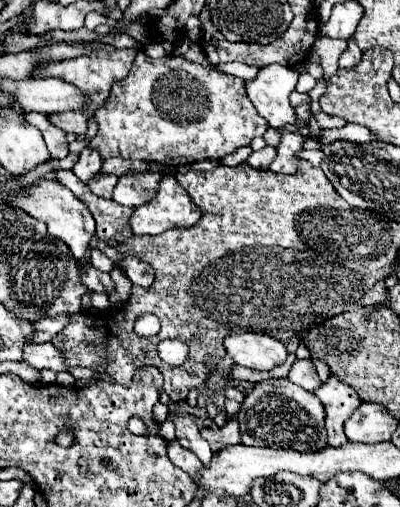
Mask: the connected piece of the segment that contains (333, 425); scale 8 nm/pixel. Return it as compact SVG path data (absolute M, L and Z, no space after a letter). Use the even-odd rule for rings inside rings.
M329 374L327 382L323 382L315 396L323 402L327 412L327 434L329 434L329 446L343 446L347 444L347 436L343 432L345 420L355 412L355 408L361 404L357 392L347 386L343 380L339 380L335 374Z

